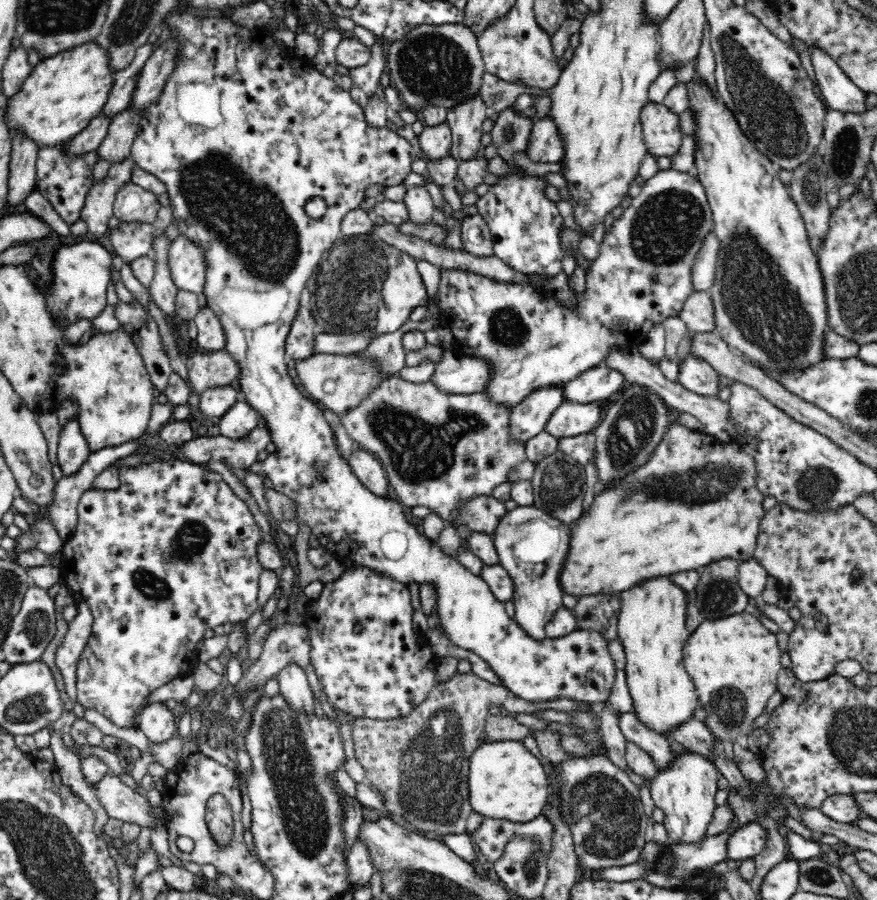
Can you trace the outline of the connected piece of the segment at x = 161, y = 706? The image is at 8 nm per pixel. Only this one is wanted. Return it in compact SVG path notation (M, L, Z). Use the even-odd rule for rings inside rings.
M150 703L140 714L137 728L152 744L162 744L177 736L176 718L164 703Z

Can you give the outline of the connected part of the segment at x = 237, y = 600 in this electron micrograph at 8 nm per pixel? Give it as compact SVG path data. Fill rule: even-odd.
M172 457L171 461L156 461L141 467L122 469L119 473L120 486L115 490L90 489L82 494L78 504L77 527L65 540L61 548L62 563L59 570L63 582L78 590L82 602L88 605L93 616L92 636L78 660L77 700L82 707L94 708L120 728L129 728L135 722L135 715L141 708L142 700L156 688L168 684L168 681L184 674L190 674L192 668L202 657L197 653L198 642L203 639L208 628L216 628L226 622L244 623L258 609L258 580L265 569L260 564L257 548L264 542L262 529L256 523L250 508L228 487L222 476L206 466L191 463L188 460Z

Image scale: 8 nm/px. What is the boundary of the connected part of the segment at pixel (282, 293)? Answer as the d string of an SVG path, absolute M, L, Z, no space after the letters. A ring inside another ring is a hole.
M168 12L162 18L161 25L170 25L174 22L175 25L170 26L171 35L168 39L174 39L174 41L180 43L180 50L176 54L176 66L174 66L174 72L170 74L170 78L167 80L161 95L156 102L147 108L143 119L138 122L138 132L131 146L130 158L138 167L150 174L154 174L166 185L166 192L171 204L172 223L178 227L180 236L184 236L195 246L205 250L206 279L202 293L206 296L207 307L214 312L214 315L222 323L225 336L224 349L228 351L228 355L233 358L239 367L240 375L233 385L239 390L244 401L256 411L256 414L260 415L260 420L266 421L270 441L275 446L274 452L270 453L261 463L255 463L249 470L253 470L261 477L265 474L273 482L276 491L288 496L295 502L296 517L294 519L296 522L298 524L306 523L310 527L311 534L319 541L320 546L328 550L338 561L343 560L349 564L362 565L378 573L384 573L390 579L401 585L406 585L406 587L409 587L412 583L418 584L419 588L422 585L434 586L436 588L436 604L434 604L433 610L438 616L438 627L442 629L442 633L452 641L452 645L456 645L464 650L474 651L475 654L488 663L498 677L500 684L512 691L516 697L528 702L548 702L567 698L575 702L600 704L608 700L617 673L616 665L614 664L615 657L610 654L608 641L600 633L589 630L576 630L563 637L546 638L543 641L532 639L526 631L520 628L517 621L508 616L504 610L504 603L500 602L492 594L488 583L484 582L479 576L472 574L464 565L461 565L456 555L446 554L436 541L428 539L424 535L419 525L408 520L405 506L402 506L397 500L390 498L388 495L374 494L360 482L360 479L351 469L347 461L348 458L344 458L343 454L341 454L335 432L323 415L323 410L316 407L311 397L306 397L302 392L298 391L294 383L291 374L292 364L285 353L285 342L288 334L290 334L292 322L298 315L300 306L306 301L307 282L315 271L319 269L320 262L323 261L328 250L332 249L332 246L338 241L338 234L340 234L344 216L351 210L360 209L360 203L365 199L364 190L372 185L385 188L402 183L404 178L412 172L410 166L412 166L414 158L418 156L418 152L411 143L408 143L408 140L405 140L391 128L372 129L368 127L368 123L364 118L364 109L352 99L350 92L336 85L333 79L314 70L313 57L302 57L301 54L294 52L293 49L280 46L280 42L271 36L265 26L262 28L256 26L253 29L249 29L236 25L230 17L203 18L186 12L182 14L178 12L175 17L173 17L171 12ZM312 196L322 196L327 202L327 211L321 220L313 220L304 212L304 204Z

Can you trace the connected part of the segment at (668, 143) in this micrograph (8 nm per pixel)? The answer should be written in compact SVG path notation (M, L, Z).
M650 100L640 110L641 127L647 152L654 156L672 156L682 142L679 119L663 103Z

